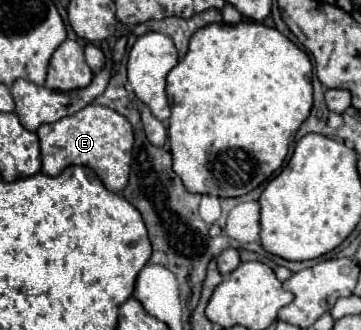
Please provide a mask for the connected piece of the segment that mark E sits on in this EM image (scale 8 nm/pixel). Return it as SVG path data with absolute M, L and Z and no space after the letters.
M88 104L86 108L82 108L72 116L66 116L52 124L42 124L36 130L36 134L40 138L44 174L58 176L66 166L82 164L92 168L108 190L122 192L126 188L128 174L130 174L134 134L132 134L130 122L116 110L100 104Z

